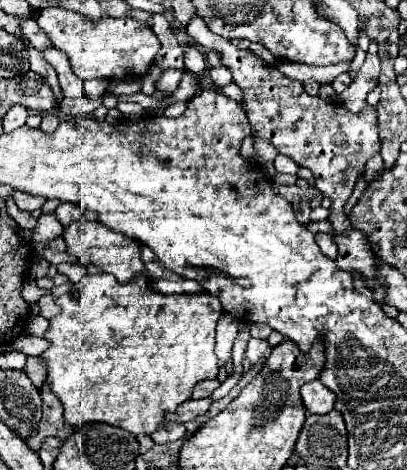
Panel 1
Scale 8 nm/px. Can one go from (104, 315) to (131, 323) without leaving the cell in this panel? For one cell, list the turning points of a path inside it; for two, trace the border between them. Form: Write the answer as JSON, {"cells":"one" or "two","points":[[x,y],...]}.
{"cells":"one","points":[[117,321]]}

